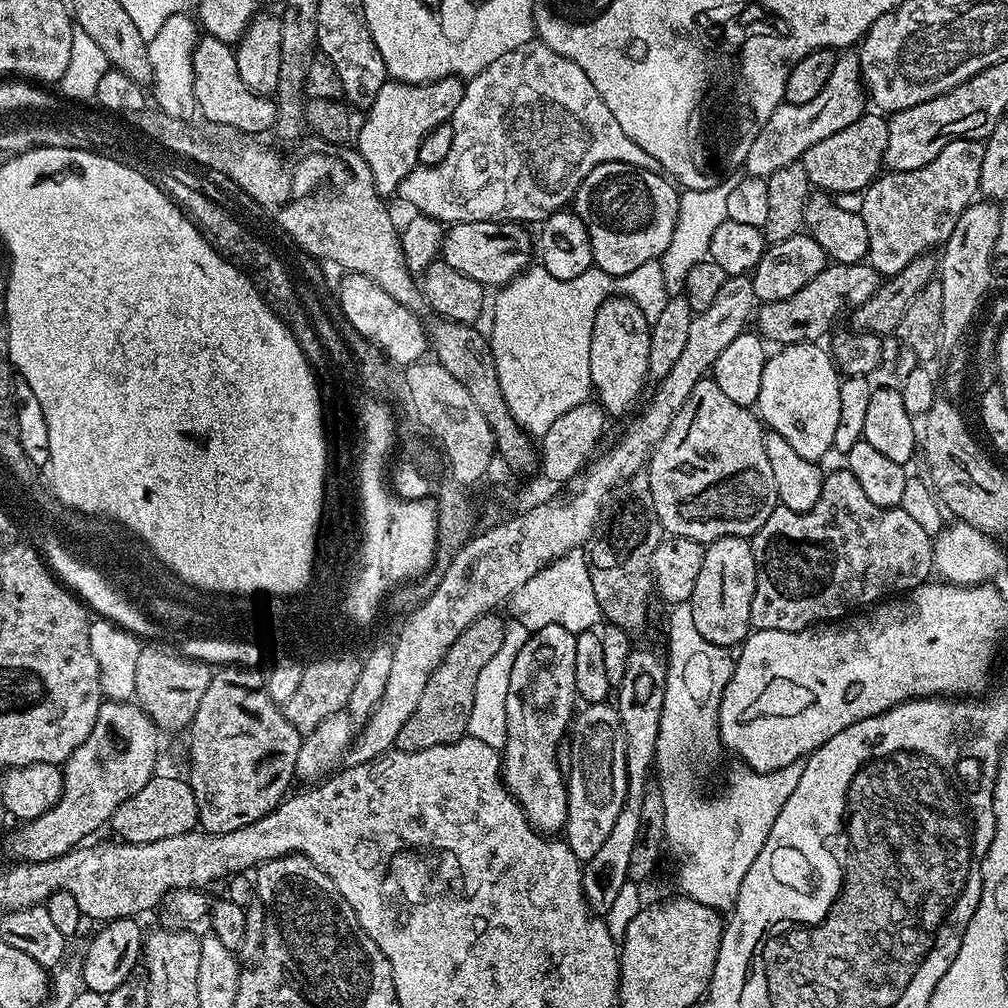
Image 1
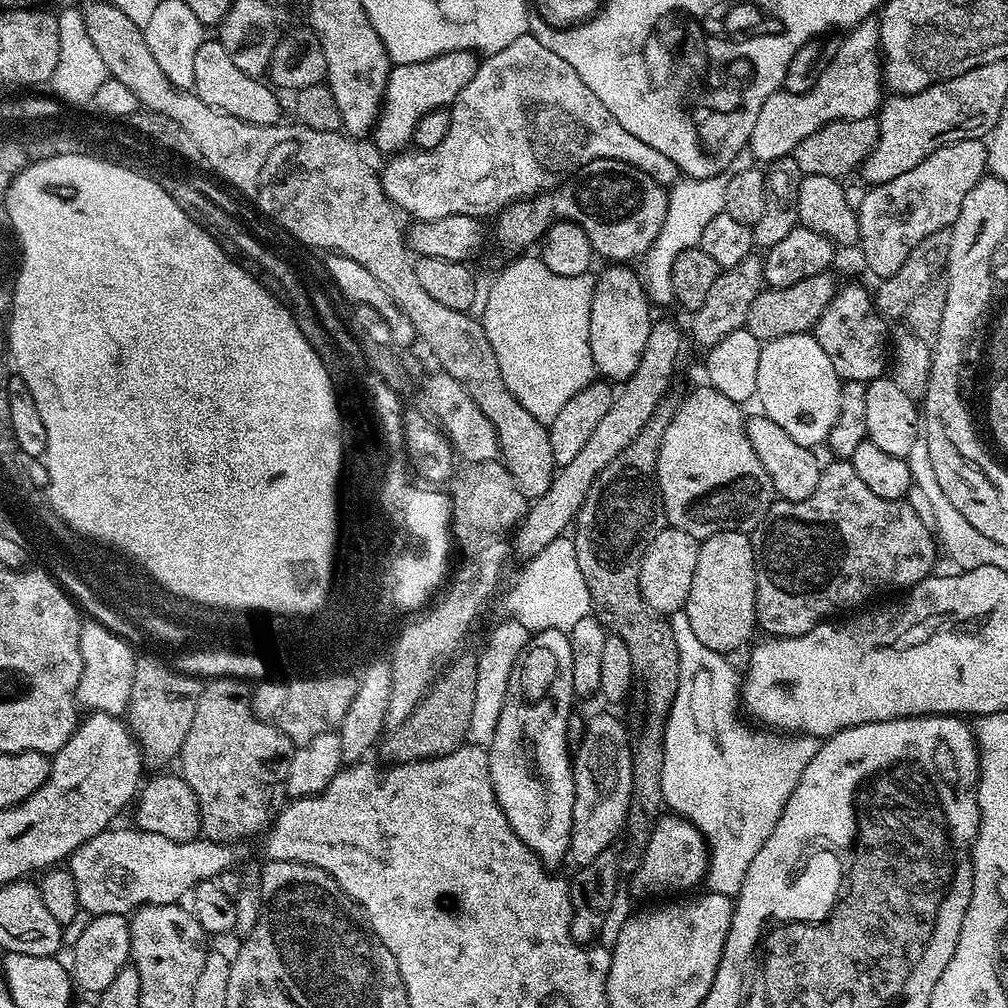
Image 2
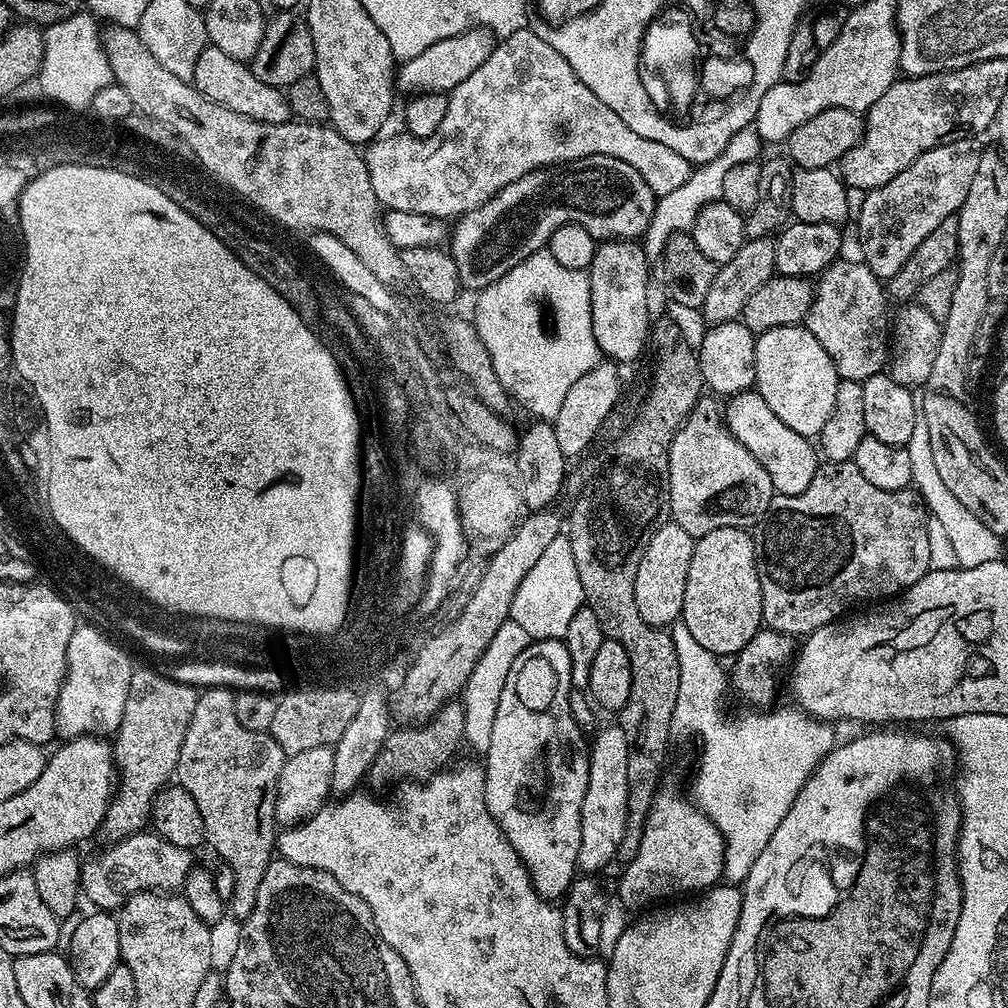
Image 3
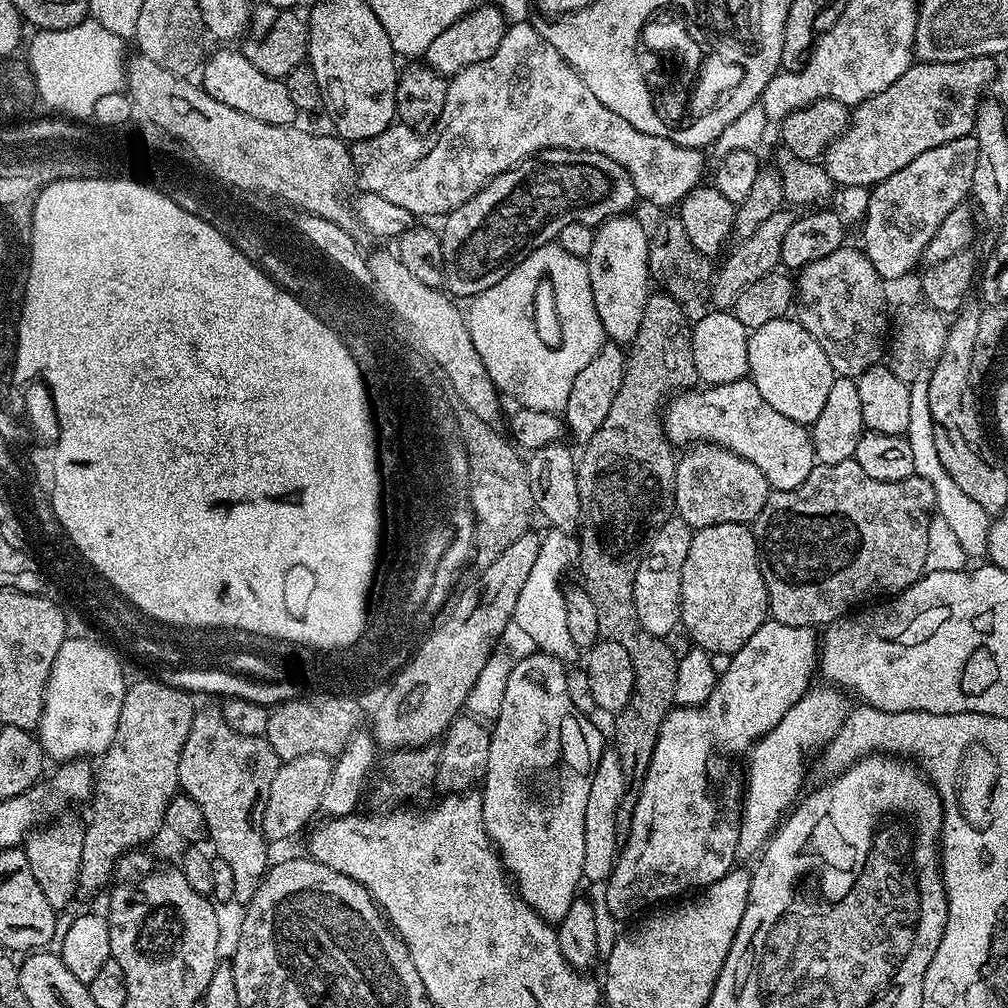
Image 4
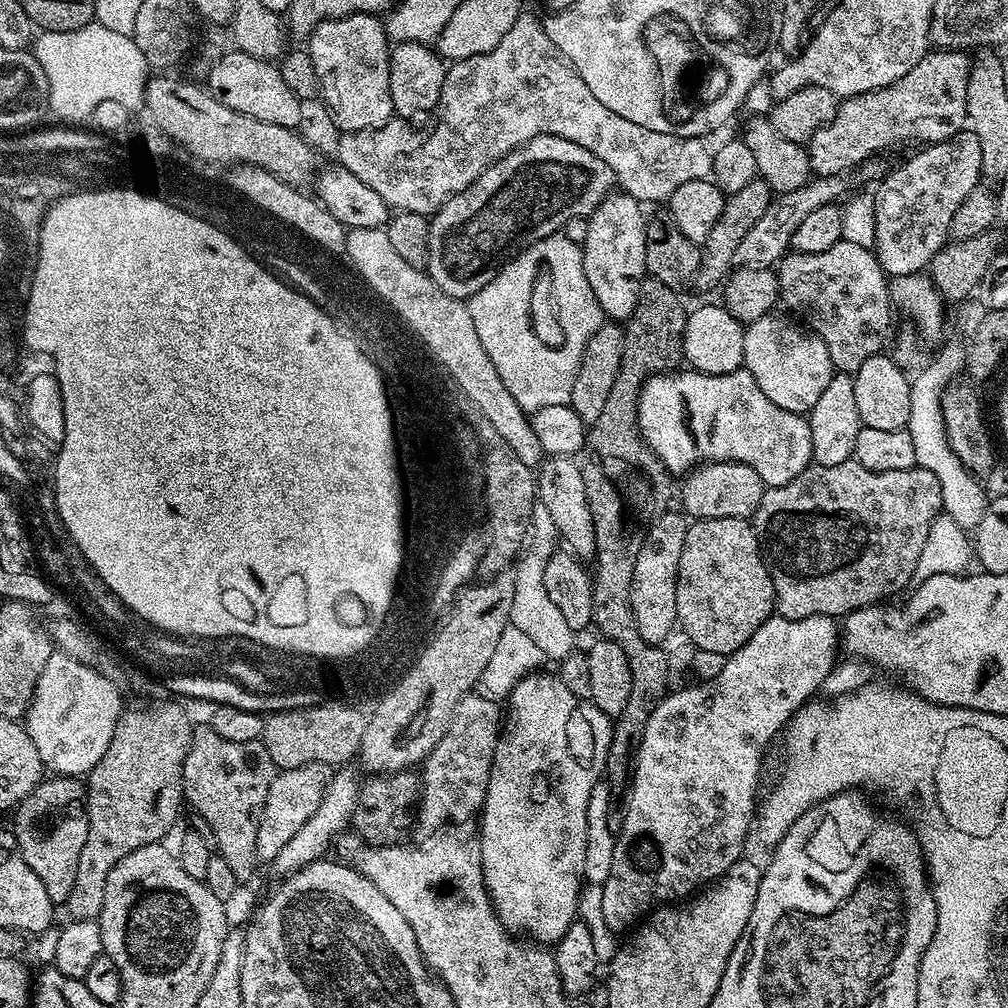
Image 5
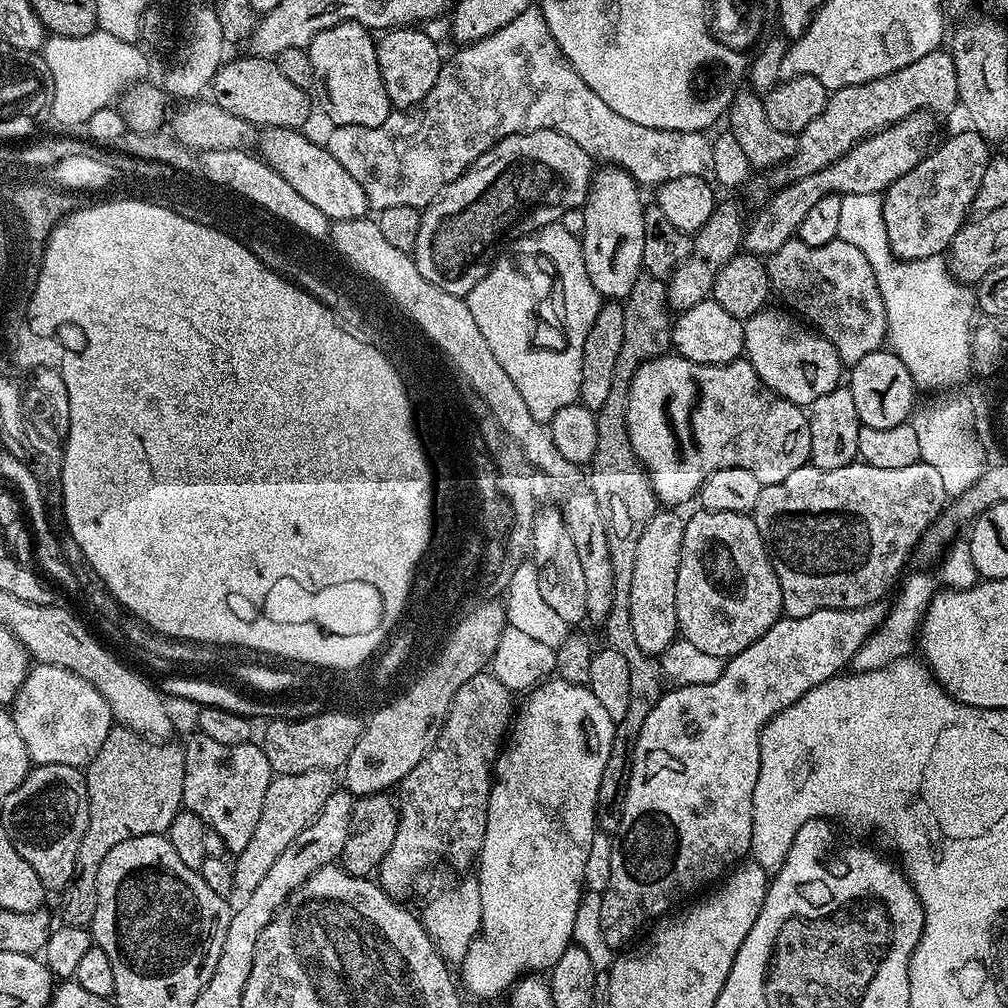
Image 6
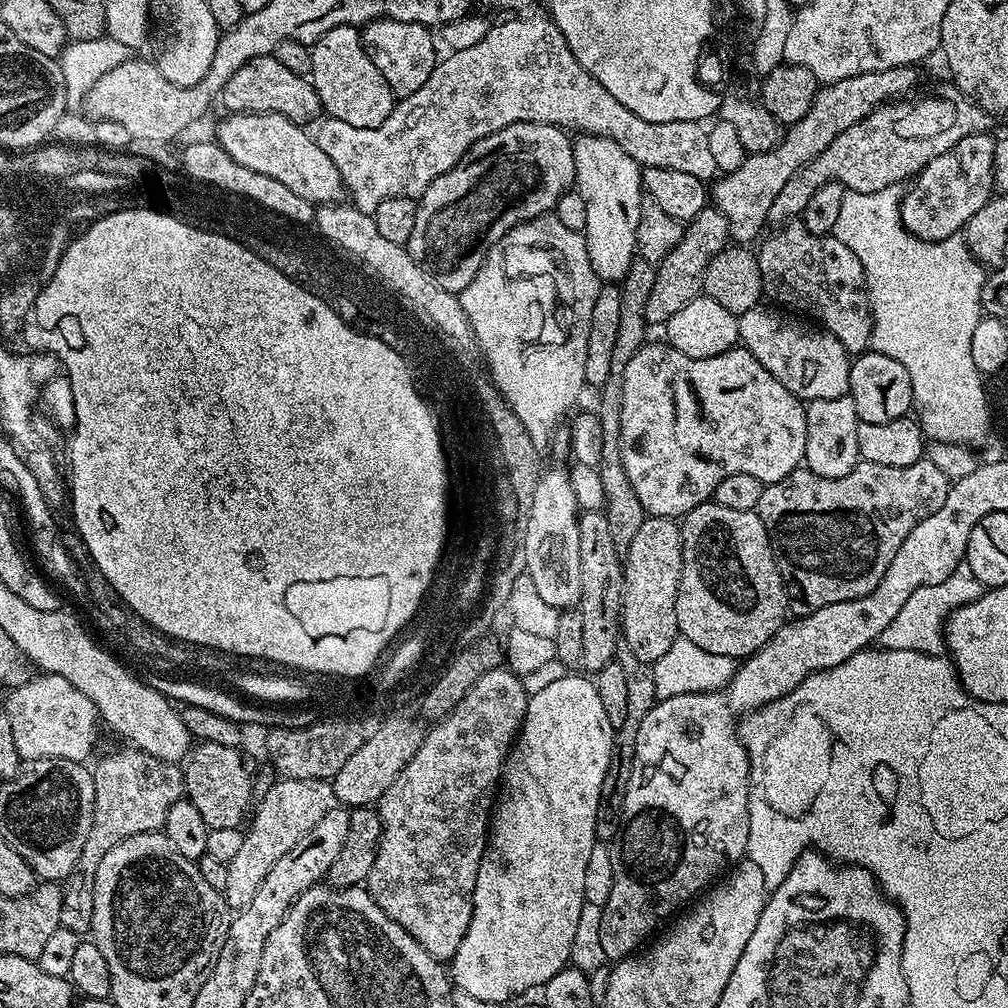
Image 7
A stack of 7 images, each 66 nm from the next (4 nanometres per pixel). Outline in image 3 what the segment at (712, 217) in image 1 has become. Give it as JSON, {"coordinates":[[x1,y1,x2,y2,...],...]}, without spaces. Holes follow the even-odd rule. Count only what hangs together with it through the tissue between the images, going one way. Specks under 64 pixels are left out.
{"coordinates":[[749,126,738,130,738,134,734,134,734,138,730,138,726,150,722,150,722,154,718,158,699,165,692,171,690,178,686,182,682,182,682,186,678,186,678,190,670,190,670,194,657,199,654,214,650,218,650,226,644,231,642,237,644,254,649,261,659,261,668,239,679,232,688,232,696,213,710,201,720,199,722,178,726,178,726,170,732,170,734,166,738,166,742,162,759,161,761,159,760,148,762,149,762,141,756,133,755,127]]}

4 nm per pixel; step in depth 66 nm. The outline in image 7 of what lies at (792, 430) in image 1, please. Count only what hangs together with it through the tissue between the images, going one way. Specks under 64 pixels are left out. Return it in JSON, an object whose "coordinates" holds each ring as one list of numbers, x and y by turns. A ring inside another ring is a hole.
{"coordinates":[[764,307,751,308,739,316,739,343,750,354,754,354,754,358,758,358,758,362,762,362,762,366,766,366,766,370,770,370,770,374,774,374,774,378,778,378,778,382,782,382,782,386,786,386,786,390,793,392,799,400,807,402,848,395,852,360,842,342,838,342,838,338,823,328,813,326,795,315,785,314,775,307]]}

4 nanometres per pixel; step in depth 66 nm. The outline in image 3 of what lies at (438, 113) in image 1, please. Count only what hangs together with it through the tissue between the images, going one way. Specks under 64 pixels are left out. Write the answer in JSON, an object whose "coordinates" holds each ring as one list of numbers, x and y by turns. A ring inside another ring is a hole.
{"coordinates":[[473,26,465,32,459,32,456,36,442,38,434,42,422,54,403,61,396,70,396,87,401,93,412,92,411,94,431,94,433,92,449,93,458,86,458,82,466,82,486,58,490,58,492,51,496,49,497,37,493,36,483,26]]}

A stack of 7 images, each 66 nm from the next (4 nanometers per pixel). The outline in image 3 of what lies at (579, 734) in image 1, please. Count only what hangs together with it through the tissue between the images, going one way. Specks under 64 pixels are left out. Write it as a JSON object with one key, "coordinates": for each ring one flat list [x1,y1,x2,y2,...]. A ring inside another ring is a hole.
{"coordinates":[[618,726,604,728,592,740,592,749,587,749,588,781,586,782,586,798,582,798,581,842,578,845,577,869,584,874,600,874,604,867,616,859,618,842,622,842,622,830,626,830,626,798,628,797,628,779,626,766,628,765,628,743,626,734]]}

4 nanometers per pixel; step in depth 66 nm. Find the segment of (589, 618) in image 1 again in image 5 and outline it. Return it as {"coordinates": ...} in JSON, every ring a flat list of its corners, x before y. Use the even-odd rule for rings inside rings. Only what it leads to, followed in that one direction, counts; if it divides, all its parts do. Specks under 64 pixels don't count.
{"coordinates":[[534,540,523,549,522,557,518,562,520,570,517,569,514,574,516,585,514,586,510,624,511,627,522,630,522,634,528,635,540,647,542,654,549,661,561,662,574,652,578,636,577,633,570,630,569,624,564,621,562,614,558,611,558,606,554,606,554,602,550,602,550,594,546,594,544,585,546,562,553,554,554,545,548,540]]}

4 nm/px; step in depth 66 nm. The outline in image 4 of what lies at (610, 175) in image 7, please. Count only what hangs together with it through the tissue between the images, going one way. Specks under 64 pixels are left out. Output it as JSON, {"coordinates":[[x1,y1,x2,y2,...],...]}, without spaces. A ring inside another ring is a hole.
{"coordinates":[[625,214,623,216,611,216,610,219,605,220,603,224,599,225,594,231,594,246,590,246,590,254,587,256,588,273,590,274,590,286,594,290,594,310,598,310,598,318,604,327,604,335,613,344,621,346,631,345,632,339,638,334,638,326,642,326,642,314,646,310,646,302,650,295,650,273,648,271,648,237,650,235,649,229,643,228,638,221,635,220,635,215]]}

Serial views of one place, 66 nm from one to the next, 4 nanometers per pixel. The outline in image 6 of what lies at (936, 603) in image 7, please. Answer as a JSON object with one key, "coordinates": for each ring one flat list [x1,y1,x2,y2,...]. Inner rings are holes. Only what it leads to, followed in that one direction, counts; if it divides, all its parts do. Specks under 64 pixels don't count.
{"coordinates":[[960,538,955,541,945,551,942,559,939,561,937,570,933,576,927,576,924,572,916,572,908,581,905,579,899,590,895,593,896,601,885,611,884,620,876,631,868,637,868,641,864,643,858,650,858,654,854,654,850,668,854,672,869,672,876,670,882,666,886,666,892,660,898,660,909,655,908,652,918,640,918,633,921,624,924,622,924,611,928,609,928,604,932,601,933,596,941,589,950,588,969,588,978,582,976,571,974,570,974,558,970,558,970,546,967,539]]}

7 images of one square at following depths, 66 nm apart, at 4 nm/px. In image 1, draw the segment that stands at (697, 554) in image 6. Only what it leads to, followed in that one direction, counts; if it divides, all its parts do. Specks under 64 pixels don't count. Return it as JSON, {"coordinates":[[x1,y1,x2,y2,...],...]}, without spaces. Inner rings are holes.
{"coordinates":[[727,536,707,545,702,558,702,570,690,601,694,623,702,638,706,638,706,642,714,642,714,646,729,650,743,644,753,631,750,606,754,602,755,589,756,563,751,539]]}

